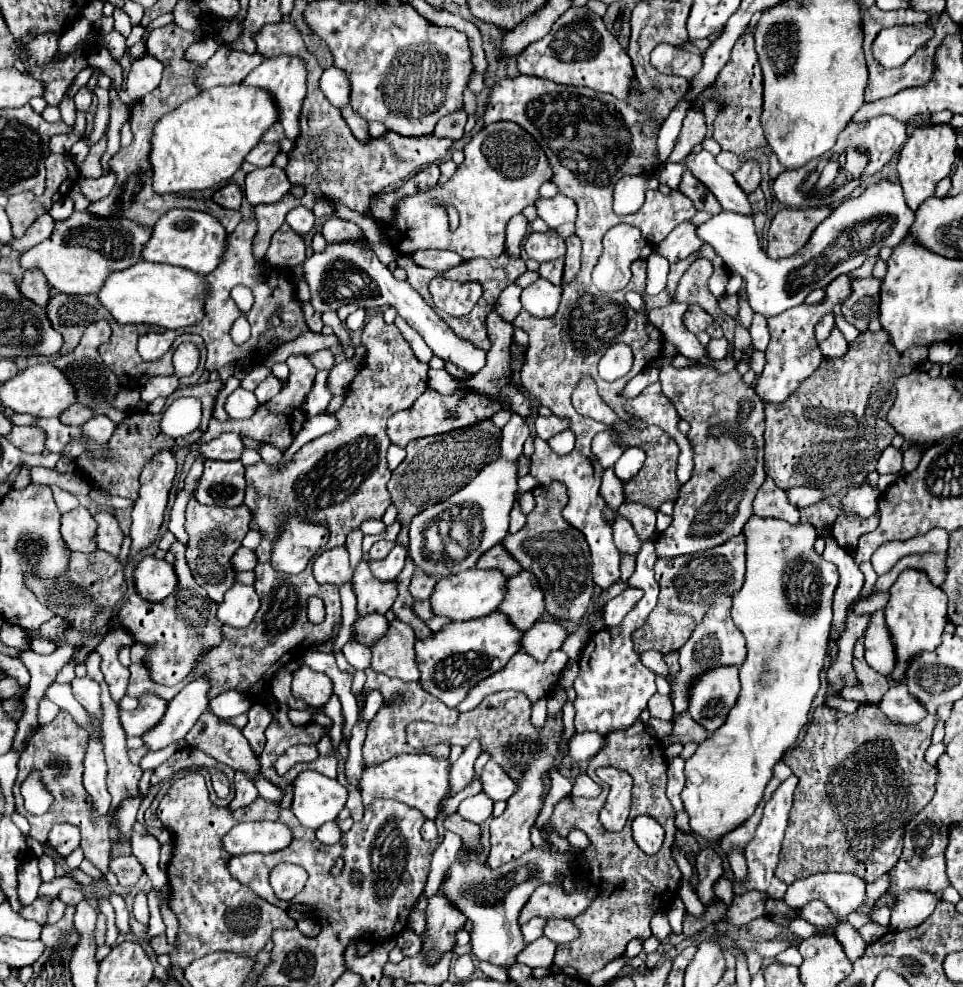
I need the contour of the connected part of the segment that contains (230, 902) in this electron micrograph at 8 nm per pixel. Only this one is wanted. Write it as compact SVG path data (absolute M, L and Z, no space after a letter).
M187 772L171 784L159 802L157 814L175 836L175 850L167 876L171 884L171 908L179 918L179 946L173 948L165 936L157 936L151 940L155 954L167 954L171 962L181 968L187 968L191 960L203 958L211 952L235 952L239 956L255 958L271 940L273 930L295 928L295 920L285 910L257 898L251 888L239 884L239 880L227 872L227 860L231 856L223 852L221 846L221 838L235 824L251 820L277 820L279 810L277 802L267 802L263 798L257 798L255 804L239 810L217 808L211 804L205 780L199 772Z

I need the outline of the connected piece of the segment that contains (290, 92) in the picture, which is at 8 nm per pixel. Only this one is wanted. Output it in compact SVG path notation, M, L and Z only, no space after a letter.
M277 56L277 58L269 58L269 60L263 60L249 76L247 80L243 80L243 84L247 86L255 86L255 88L263 88L267 92L271 92L271 98L275 100L275 106L279 106L279 122L283 124L283 130L285 130L285 136L293 142L299 134L299 112L301 112L301 104L303 104L303 98L305 98L305 76L307 76L307 70L305 70L305 64L303 60L295 58L295 56Z

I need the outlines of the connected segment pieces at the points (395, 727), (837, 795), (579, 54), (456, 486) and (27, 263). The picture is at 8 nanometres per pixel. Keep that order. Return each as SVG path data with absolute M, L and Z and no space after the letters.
M367 668L365 673L367 678L362 690L363 696L366 697L373 690L379 690L383 694L383 706L381 706L377 716L367 726L367 738L365 738L365 746L363 746L365 766L373 766L373 764L379 764L379 762L385 762L391 756L403 753L429 754L438 759L448 758L451 747L446 742L422 750L411 750L406 741L406 728L407 724L411 724L415 720L425 720L425 722L432 722L437 725L455 724L459 712L447 708L443 702L439 702L437 698L427 694L419 681L406 683L399 678L391 678L385 676L385 674L377 673L371 668Z
M861 704L857 712L845 714L827 706L817 706L801 744L787 750L783 762L799 778L795 788L789 826L779 856L775 876L793 884L803 876L817 872L849 872L861 880L875 882L887 874L903 850L903 834L909 820L919 814L935 794L937 766L927 764L925 750L939 716L927 716L919 724L893 724L883 716L877 704Z
M569 8L551 28L547 36L527 46L517 56L519 74L531 74L567 86L587 86L597 92L609 92L619 100L629 94L633 80L633 66L627 52L607 32L603 20L587 8Z
M491 420L479 422L475 426L453 430L447 434L437 434L431 438L417 438L407 444L405 460L393 470L387 484L391 500L399 512L397 520L407 528L411 516L423 512L423 508L447 500L451 494L459 492L469 484L471 478L491 460L499 456L499 436L501 430L493 426Z
M73 212L67 220L55 222L53 234L41 244L25 250L19 258L23 270L41 270L47 284L63 294L97 294L111 272L125 270L139 262L139 254L151 228L143 228L127 218L97 218L89 212Z

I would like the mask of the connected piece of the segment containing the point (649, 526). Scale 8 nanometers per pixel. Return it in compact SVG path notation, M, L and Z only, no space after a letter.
M625 502L625 504L621 504L619 512L621 512L621 516L625 516L633 524L637 538L641 542L645 542L653 536L653 532L655 532L655 510L651 510L647 506L641 508L639 504L633 504L633 502L631 504Z

